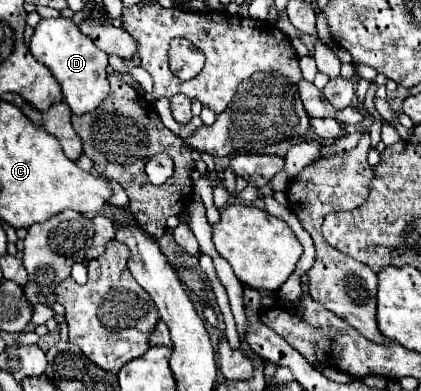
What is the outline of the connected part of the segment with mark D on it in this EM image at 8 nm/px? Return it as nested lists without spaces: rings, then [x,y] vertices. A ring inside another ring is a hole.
[[[55,18],[55,20],[41,20],[35,28],[35,34],[29,44],[31,54],[45,64],[55,80],[59,82],[63,90],[63,98],[69,104],[73,114],[87,114],[103,102],[109,94],[109,82],[107,82],[107,54],[99,50],[91,38],[87,38],[79,26],[75,26],[67,18]]]

